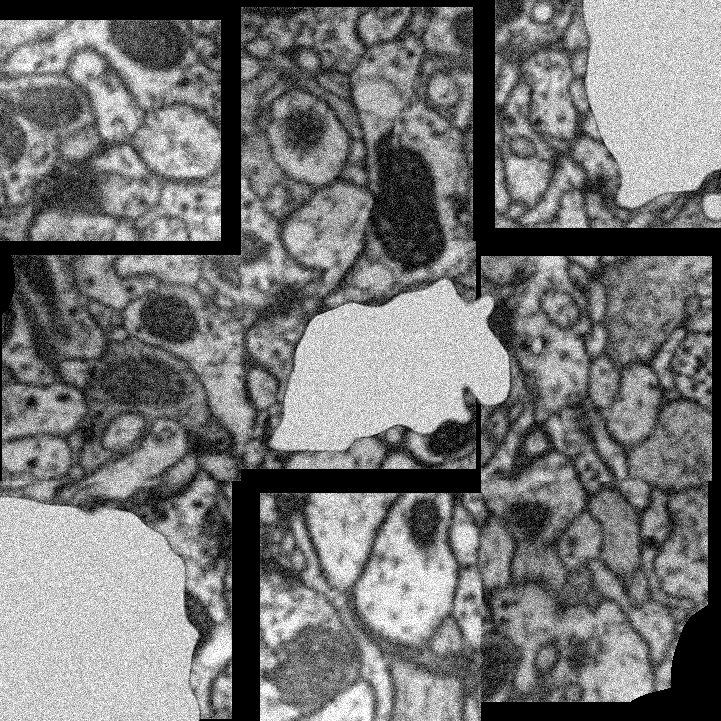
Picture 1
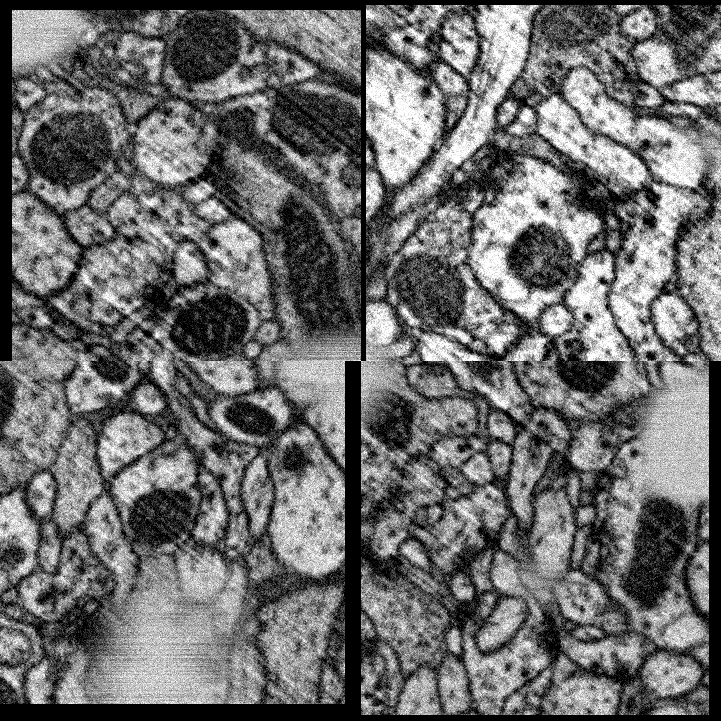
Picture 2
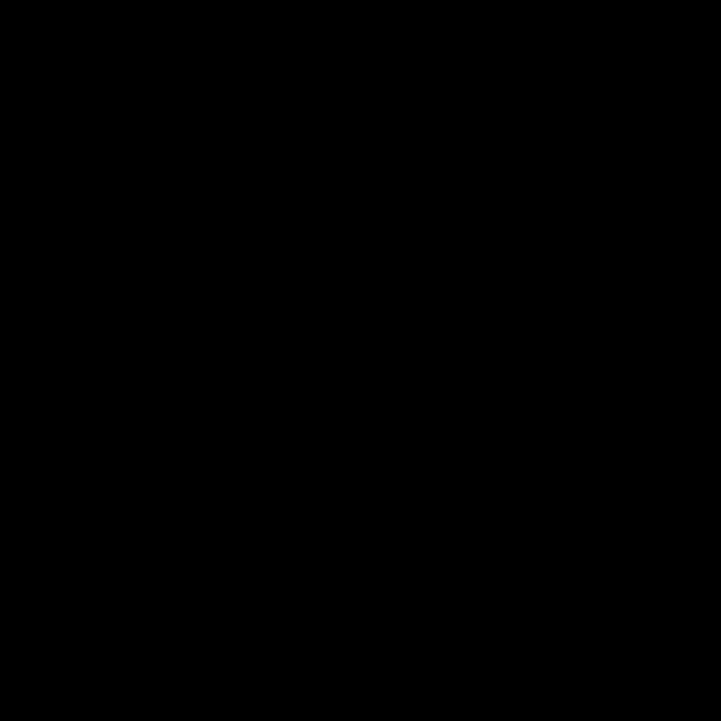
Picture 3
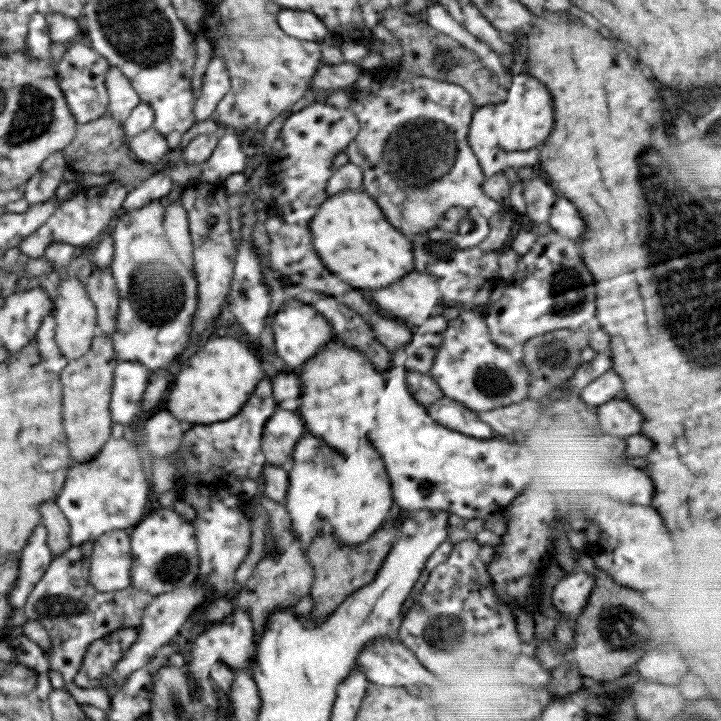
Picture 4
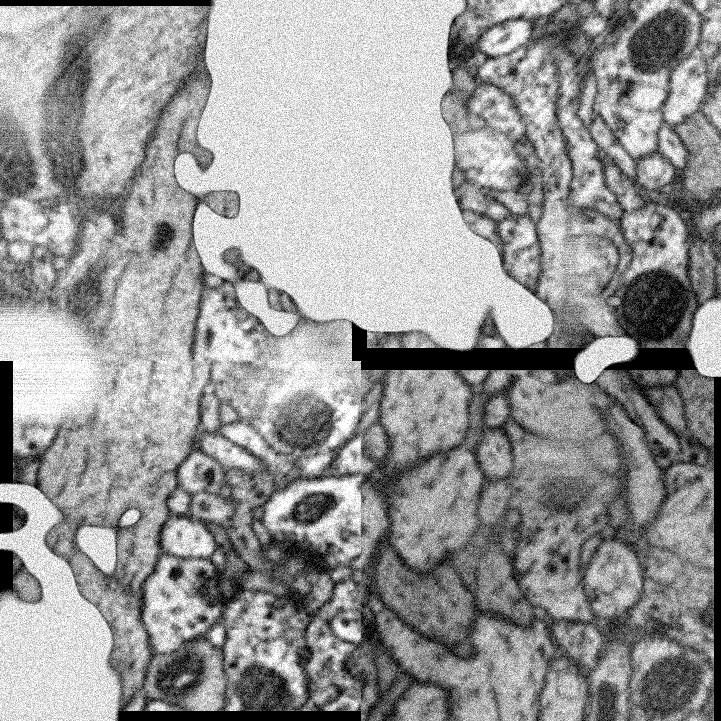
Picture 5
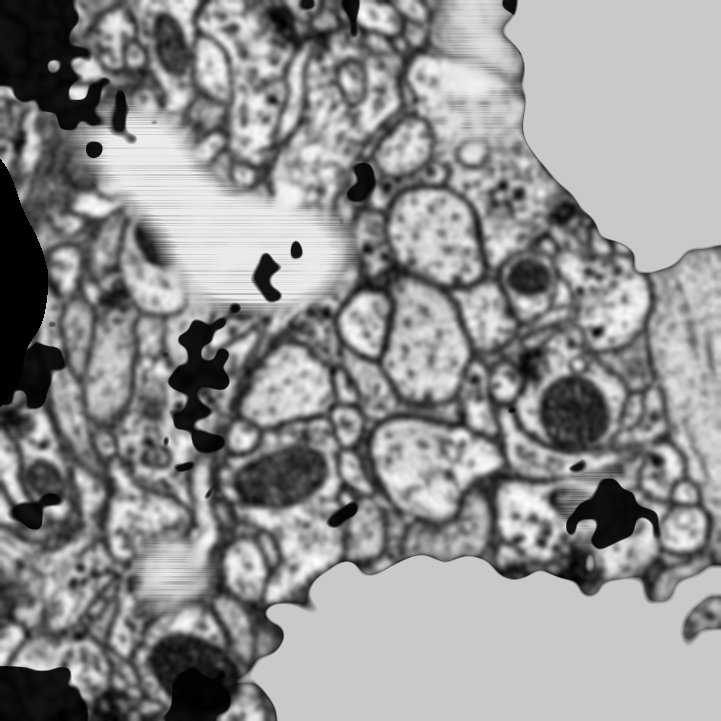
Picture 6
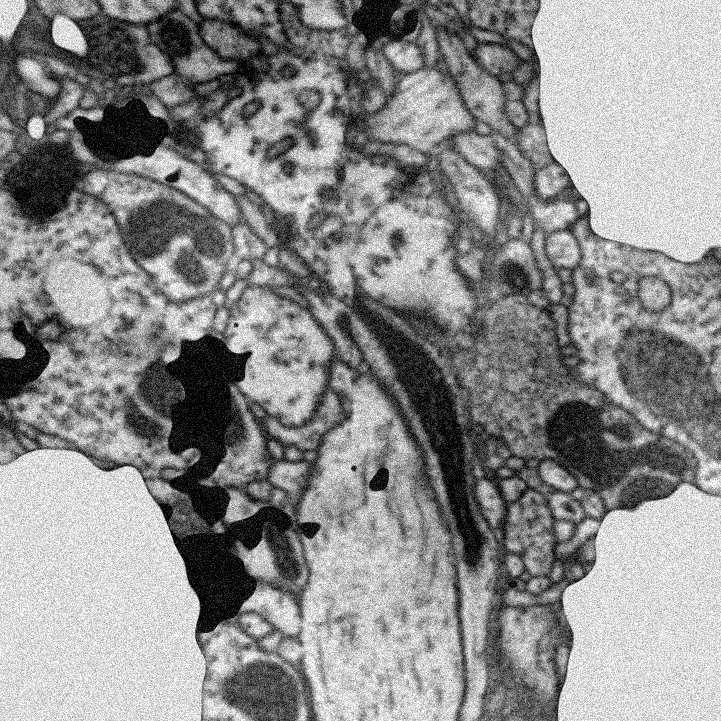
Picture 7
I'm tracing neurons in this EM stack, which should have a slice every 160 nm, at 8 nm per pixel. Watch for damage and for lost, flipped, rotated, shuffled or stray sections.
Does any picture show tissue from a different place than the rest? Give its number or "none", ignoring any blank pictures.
7

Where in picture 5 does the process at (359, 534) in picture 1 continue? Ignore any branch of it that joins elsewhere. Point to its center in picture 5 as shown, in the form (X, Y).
(424, 405)

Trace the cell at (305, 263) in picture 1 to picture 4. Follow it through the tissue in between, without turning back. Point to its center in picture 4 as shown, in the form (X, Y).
(352, 237)

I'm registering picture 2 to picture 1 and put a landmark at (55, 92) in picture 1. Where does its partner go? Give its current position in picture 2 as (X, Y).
(303, 97)

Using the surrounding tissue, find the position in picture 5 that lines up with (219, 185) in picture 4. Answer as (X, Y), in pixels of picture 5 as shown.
(588, 201)

